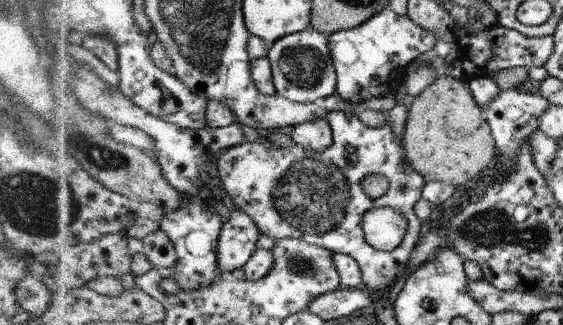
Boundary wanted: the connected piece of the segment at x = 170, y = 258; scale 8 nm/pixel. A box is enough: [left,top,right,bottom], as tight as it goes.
[143,228,180,267]

